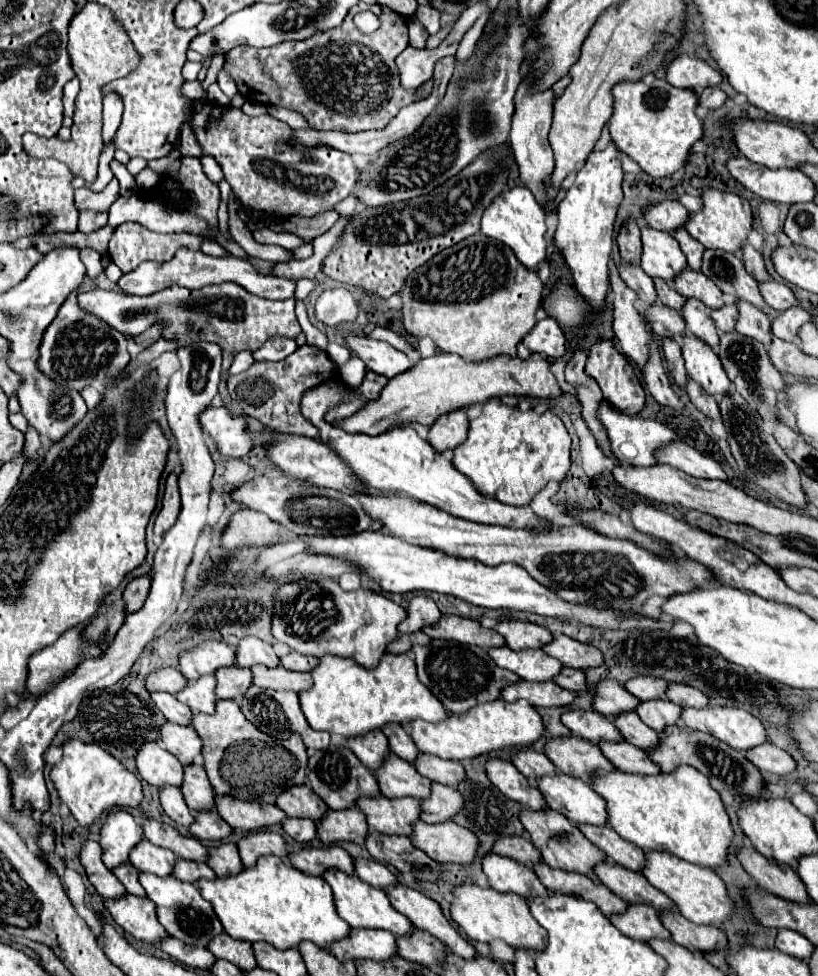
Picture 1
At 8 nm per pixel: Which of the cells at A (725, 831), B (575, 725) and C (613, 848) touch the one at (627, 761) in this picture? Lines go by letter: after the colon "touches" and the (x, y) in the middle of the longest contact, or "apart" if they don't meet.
A: touches (636, 773)
B: touches (610, 740)
C: apart

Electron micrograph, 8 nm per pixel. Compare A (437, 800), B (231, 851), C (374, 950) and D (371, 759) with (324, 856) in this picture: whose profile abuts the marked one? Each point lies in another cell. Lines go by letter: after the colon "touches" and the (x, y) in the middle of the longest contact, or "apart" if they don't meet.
A: apart
B: apart
C: apart
D: apart

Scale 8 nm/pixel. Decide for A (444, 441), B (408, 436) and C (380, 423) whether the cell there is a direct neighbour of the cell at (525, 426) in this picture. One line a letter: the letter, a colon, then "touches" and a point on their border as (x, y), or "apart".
A: touches (466, 436)
B: touches (481, 492)
C: touches (491, 398)

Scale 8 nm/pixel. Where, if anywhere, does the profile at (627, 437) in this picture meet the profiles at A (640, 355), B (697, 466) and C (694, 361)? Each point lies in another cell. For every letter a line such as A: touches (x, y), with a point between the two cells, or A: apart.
A: apart
B: touches (664, 446)
C: apart

